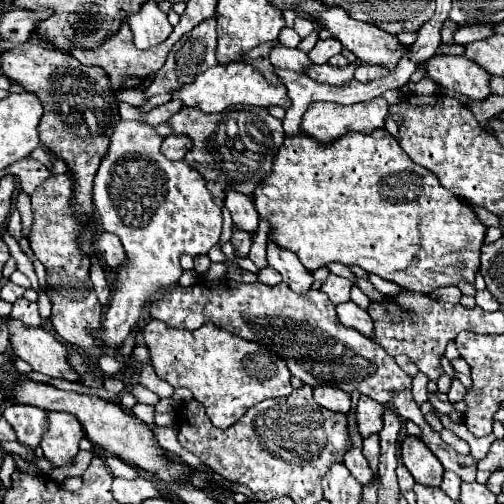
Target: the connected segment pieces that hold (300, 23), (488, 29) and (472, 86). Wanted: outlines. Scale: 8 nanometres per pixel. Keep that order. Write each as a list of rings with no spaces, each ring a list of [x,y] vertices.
[[[297,16],[295,18],[295,32],[301,36],[301,38],[307,38],[311,32],[313,32],[313,22],[309,22],[307,18],[301,18],[301,16]]]
[[[459,26],[455,32],[455,44],[469,44],[475,40],[485,40],[489,36],[495,36],[493,26]]]
[[[435,54],[427,62],[421,62],[419,70],[423,70],[427,78],[431,78],[441,88],[459,92],[467,98],[483,100],[491,94],[489,92],[491,76],[465,56]]]

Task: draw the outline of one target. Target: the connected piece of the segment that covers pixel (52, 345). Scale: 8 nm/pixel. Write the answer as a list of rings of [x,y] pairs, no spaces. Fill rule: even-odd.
[[[7,318],[7,330],[11,332],[9,342],[15,356],[29,362],[35,372],[47,374],[51,378],[65,378],[71,382],[77,380],[77,374],[69,368],[65,360],[65,344],[57,340],[51,332],[43,330],[41,326],[23,326],[13,318]]]

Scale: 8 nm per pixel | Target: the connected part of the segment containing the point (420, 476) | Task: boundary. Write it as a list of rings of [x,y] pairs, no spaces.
[[[405,436],[401,442],[401,460],[413,474],[415,482],[425,486],[439,486],[443,480],[443,466],[427,444],[417,436]]]

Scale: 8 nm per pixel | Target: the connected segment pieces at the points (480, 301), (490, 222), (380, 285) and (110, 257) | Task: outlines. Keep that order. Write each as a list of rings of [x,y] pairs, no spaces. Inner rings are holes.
[[[487,290],[477,292],[475,300],[477,300],[477,306],[479,306],[481,310],[485,310],[485,312],[495,312],[495,310],[499,310],[499,302],[497,302]]]
[[[473,206],[475,212],[479,214],[479,220],[485,224],[487,227],[498,227],[501,226],[501,218],[497,214],[491,214],[489,210],[485,208],[479,208],[479,206]]]
[[[368,273],[368,281],[385,296],[392,296],[401,291],[401,287],[397,284],[384,280],[375,274]]]
[[[103,232],[97,240],[97,250],[101,252],[101,256],[105,258],[107,266],[115,272],[119,270],[119,266],[123,266],[123,262],[127,262],[127,254],[121,246],[121,240],[115,236],[115,234],[109,234],[109,232]]]

